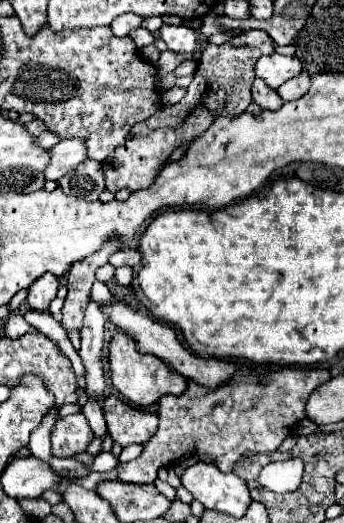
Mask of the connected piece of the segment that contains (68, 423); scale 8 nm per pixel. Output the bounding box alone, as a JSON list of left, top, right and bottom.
[50,414,94,458]

